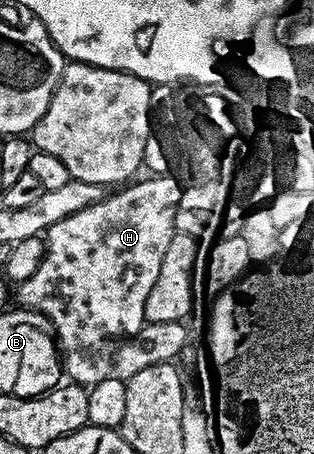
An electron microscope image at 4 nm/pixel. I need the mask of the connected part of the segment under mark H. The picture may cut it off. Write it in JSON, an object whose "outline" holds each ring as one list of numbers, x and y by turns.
{"outline":[[153,174,148,178,150,180,138,179,120,190,114,191,117,192,114,196,113,193,106,195,105,199,100,200,95,206,87,206,87,210,79,210,79,214,71,214,67,218,63,218,63,222,55,222,55,226,51,226,49,231,44,233,45,257,39,262,39,270,35,270,35,274,31,274,31,278,27,278,23,283,16,285,17,300,21,303,18,305,22,309,32,310,40,314,44,319,46,316,50,320,48,323,55,333,64,375,72,383,92,386,103,382,108,376,113,375,113,359,117,353,118,346,124,340,128,340,129,337,136,334,146,324,143,306,147,306,147,294,151,294,151,286,155,286,155,278,159,278,159,266,163,262,163,254,166,252,167,245,170,244,175,231,173,227,175,210,179,210,179,198,183,191,183,184,180,184,173,177,173,174]]}

